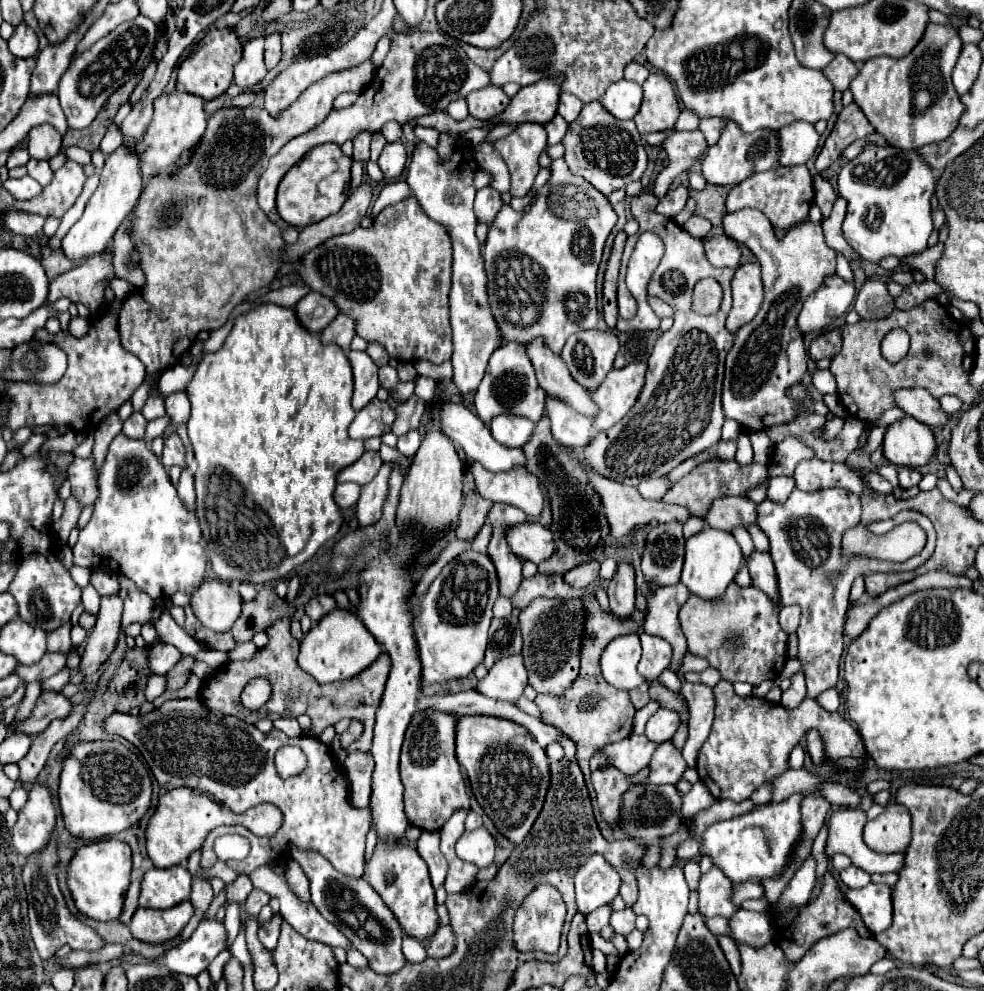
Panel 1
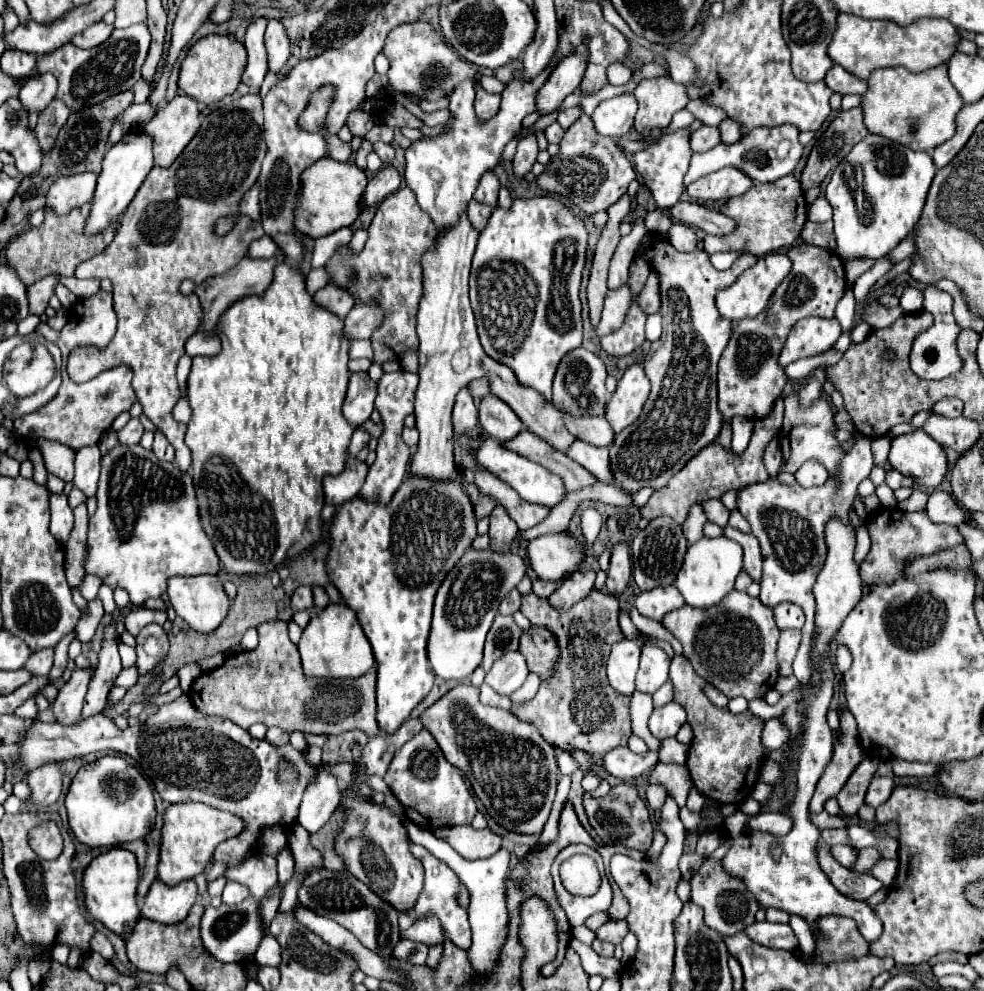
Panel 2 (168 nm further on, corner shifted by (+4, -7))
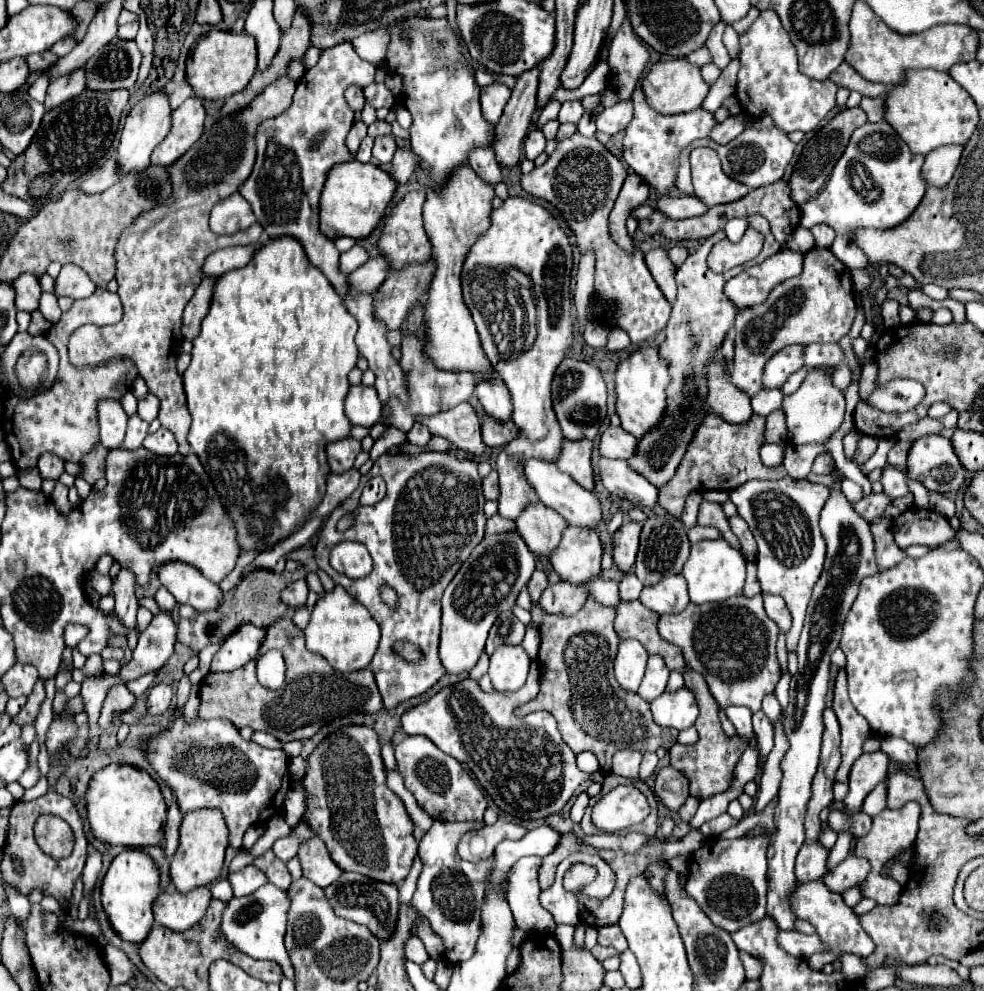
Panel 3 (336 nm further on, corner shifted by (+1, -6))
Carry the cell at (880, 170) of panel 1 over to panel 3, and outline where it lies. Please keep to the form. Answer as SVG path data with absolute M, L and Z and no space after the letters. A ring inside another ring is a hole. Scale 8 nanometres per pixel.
M867 122L859 126L843 156L837 160L829 182L819 192L817 198L799 206L801 226L811 228L815 224L829 224L836 232L831 252L849 270L857 270L869 264L867 256L851 241L858 228L895 228L919 206L927 184L921 178L923 156L913 156L907 144L897 136L897 132L887 122ZM861 146L869 146L869 152Z

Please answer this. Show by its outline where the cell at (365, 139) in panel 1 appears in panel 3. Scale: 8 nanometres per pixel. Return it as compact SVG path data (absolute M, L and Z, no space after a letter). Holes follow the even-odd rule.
M349 86L347 92L345 92L345 100L347 100L347 104L349 104L349 108L351 108L353 112L363 110L363 104L365 104L363 90L359 90L359 88L355 88L355 86Z

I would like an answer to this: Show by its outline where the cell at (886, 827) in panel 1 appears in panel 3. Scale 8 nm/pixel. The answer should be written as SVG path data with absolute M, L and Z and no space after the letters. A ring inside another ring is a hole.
M853 852L847 856L847 860L843 860L837 868L833 868L823 882L827 884L827 888L831 888L833 892L845 892L853 886L857 886L859 882L863 882L869 874L871 866L867 864L867 860L857 858Z

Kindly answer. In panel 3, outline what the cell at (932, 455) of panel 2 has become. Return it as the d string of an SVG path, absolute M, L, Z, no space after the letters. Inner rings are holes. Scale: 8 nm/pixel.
M939 434L923 436L913 442L907 474L919 480L927 490L939 494L957 492L965 484L965 468L961 466L951 440Z

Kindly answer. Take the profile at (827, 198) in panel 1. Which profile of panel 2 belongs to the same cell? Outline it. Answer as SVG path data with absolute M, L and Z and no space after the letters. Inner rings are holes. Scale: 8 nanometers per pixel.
M806 221L802 239L810 245L818 245L818 247L828 249L828 251L836 249L836 239L834 239L834 233L832 233L832 221L826 221L826 223Z

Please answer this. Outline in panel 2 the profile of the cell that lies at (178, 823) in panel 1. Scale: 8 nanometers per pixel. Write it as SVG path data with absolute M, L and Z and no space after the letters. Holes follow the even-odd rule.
M176 803L170 805L164 813L162 839L160 839L160 861L158 861L158 879L166 885L176 885L184 879L194 879L210 863L216 845L228 837L236 837L244 831L244 821L240 817L218 811L204 803Z

